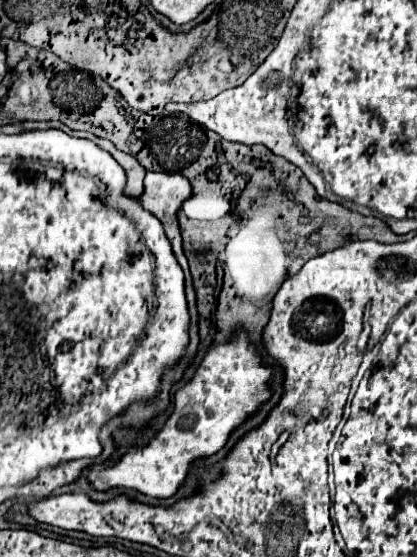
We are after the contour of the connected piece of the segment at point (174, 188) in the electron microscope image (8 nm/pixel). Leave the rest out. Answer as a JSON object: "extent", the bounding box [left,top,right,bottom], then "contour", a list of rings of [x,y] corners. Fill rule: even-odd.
{"extent":[137,172,191,246],"contour":[[[147,172],[143,182],[143,194],[137,200],[147,212],[157,216],[165,228],[165,236],[171,246],[181,246],[181,232],[177,226],[177,210],[191,194],[191,184],[179,174]]]}

